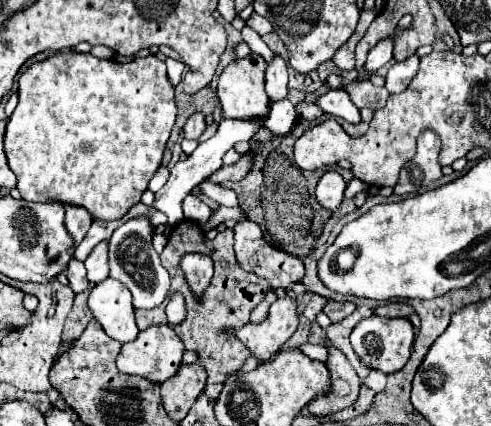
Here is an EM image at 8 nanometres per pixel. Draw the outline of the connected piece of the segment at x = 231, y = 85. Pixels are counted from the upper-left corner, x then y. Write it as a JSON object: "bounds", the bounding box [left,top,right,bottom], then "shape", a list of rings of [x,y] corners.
{"bounds":[218,53,268,119],"shape":[[[250,53],[244,59],[234,59],[222,71],[220,81],[218,81],[218,99],[222,105],[224,117],[250,119],[250,117],[264,117],[268,113],[268,95],[264,91],[264,69],[266,69],[264,57]]]}

